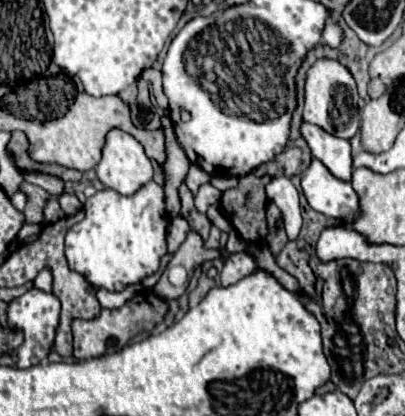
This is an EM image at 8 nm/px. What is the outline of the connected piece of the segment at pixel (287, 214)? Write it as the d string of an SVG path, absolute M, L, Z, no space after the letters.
M286 176L272 178L272 182L266 186L268 198L280 208L284 218L284 228L290 240L294 240L300 232L300 206L298 206L298 190L294 188L292 180Z

